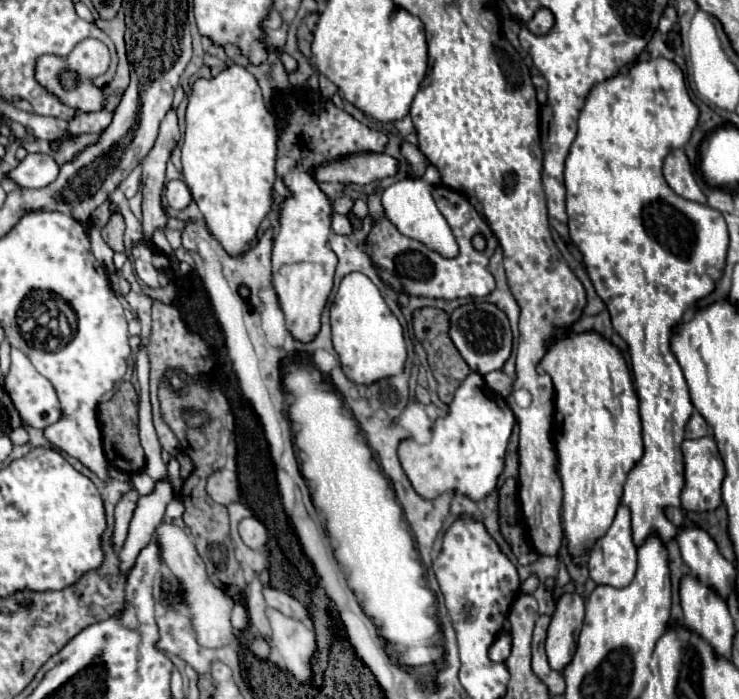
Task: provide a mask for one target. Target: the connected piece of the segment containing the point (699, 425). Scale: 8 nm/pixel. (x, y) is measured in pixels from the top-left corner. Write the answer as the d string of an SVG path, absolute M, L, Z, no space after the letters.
M693 412L693 416L687 422L685 428L685 438L703 438L709 434L709 426L705 422L705 418L699 412Z

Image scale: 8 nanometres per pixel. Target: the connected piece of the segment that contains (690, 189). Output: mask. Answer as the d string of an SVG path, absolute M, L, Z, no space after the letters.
M671 150L665 158L663 164L663 174L667 184L683 198L691 200L691 202L699 202L705 204L707 198L701 192L701 188L697 186L695 178L693 178L693 170L691 164L687 160L687 154L683 150Z

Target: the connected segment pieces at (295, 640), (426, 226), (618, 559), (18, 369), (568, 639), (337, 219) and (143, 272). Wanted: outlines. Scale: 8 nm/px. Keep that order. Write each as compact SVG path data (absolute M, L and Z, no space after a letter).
M267 608L269 622L273 626L273 644L283 654L289 672L299 682L309 682L313 678L311 670L311 658L317 650L315 632L309 632L309 628L303 622L295 622L293 618L281 614L279 610Z
M429 166L425 170L425 174L417 180L405 178L399 180L395 184L391 184L385 192L383 192L383 208L385 208L385 216L397 226L397 230L409 238L415 238L423 244L427 244L429 248L441 252L443 256L451 258L457 256L457 242L453 238L453 232L447 224L447 220L441 216L441 212L437 210L433 198L431 198L431 190L435 184L441 184L441 174L439 170L435 170L435 166Z
M625 504L617 508L617 516L613 524L609 526L609 530L601 538L597 538L593 546L589 548L587 566L589 566L589 576L595 584L623 588L633 580L635 570L637 570L637 546L633 542L633 532L631 532L631 512L627 510Z
M11 348L11 370L9 376L5 380L5 392L11 396L15 408L19 410L21 418L33 426L33 428L47 428L49 424L59 420L59 400L55 394L55 388L51 386L51 382L41 376L35 366L31 364L31 360L17 348Z
M567 592L557 600L547 630L547 646L545 646L553 670L561 672L571 662L583 626L583 616L585 616L585 600L581 594Z
M333 214L333 224L331 224L333 232L335 234L341 234L341 236L349 236L353 232L351 228L351 222L347 216L341 216L341 214Z
M137 260L135 262L135 272L137 276L151 288L157 288L157 270L149 264L149 262L143 262L143 260Z

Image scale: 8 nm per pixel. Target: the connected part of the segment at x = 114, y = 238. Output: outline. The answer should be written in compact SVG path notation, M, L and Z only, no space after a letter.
M115 212L103 228L103 238L111 246L113 252L123 252L123 232L125 232L123 216L119 212Z

